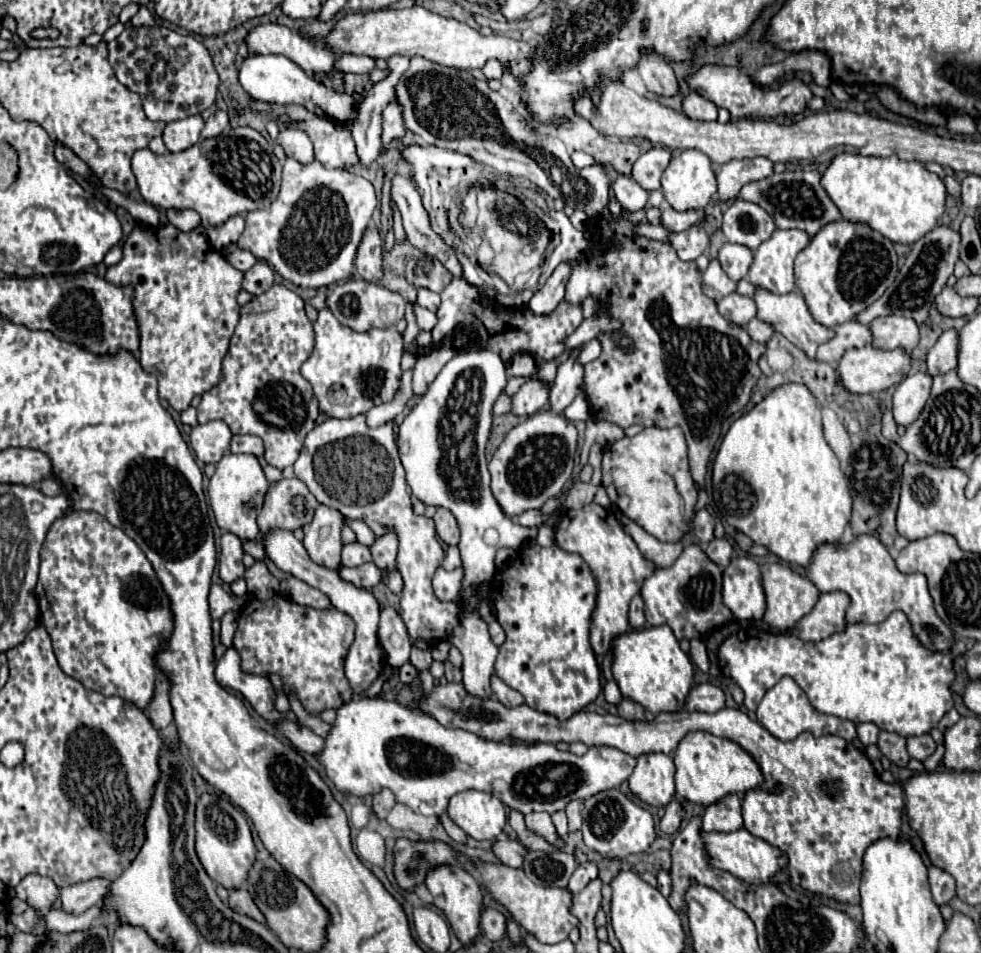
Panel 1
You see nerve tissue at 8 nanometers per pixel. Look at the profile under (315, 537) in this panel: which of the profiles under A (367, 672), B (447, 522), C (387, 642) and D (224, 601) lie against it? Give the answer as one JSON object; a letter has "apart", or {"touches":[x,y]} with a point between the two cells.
{"A":{"touches":[313,559]},"B":"apart","C":"apart","D":"apart"}

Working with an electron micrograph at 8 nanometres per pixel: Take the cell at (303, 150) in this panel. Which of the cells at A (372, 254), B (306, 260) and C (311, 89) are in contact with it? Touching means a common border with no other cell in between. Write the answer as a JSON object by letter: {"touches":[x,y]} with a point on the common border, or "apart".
{"A":"apart","B":{"touches":[300,161]},"C":"apart"}

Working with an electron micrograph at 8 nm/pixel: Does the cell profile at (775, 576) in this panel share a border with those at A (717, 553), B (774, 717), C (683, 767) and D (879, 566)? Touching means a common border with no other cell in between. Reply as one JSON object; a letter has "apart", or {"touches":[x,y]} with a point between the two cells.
{"A":"apart","B":"apart","C":"apart","D":{"touches":[810,581]}}

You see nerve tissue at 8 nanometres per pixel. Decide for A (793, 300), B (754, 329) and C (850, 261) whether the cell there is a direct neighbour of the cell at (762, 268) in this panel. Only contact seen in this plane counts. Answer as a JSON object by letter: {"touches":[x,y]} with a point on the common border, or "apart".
{"A":{"touches":[775,293]},"B":"apart","C":{"touches":[794,262]}}

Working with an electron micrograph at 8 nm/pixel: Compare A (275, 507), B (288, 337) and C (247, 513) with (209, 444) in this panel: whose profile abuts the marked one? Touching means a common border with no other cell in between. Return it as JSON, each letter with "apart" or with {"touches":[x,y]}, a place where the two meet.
{"A":"apart","B":{"touches":[222,421]},"C":{"touches":[222,457]}}

